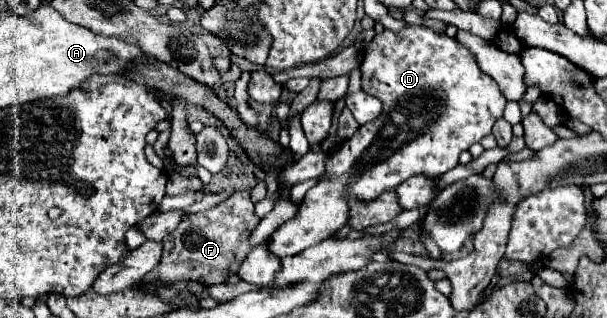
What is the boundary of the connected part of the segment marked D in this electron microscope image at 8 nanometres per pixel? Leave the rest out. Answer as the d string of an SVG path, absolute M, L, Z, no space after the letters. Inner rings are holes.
M413 25L411 29L403 31L385 29L383 33L375 35L371 45L365 49L361 73L363 91L383 101L383 115L367 125L361 125L359 131L351 139L343 141L335 153L327 153L327 169L323 177L319 177L317 185L307 191L297 215L271 235L271 251L277 257L297 255L343 229L351 217L349 199L355 199L357 203L371 203L385 191L397 189L413 175L439 177L457 167L461 151L467 151L473 143L479 143L491 133L493 123L503 117L507 103L495 85L495 79L481 73L475 57L463 45L459 45L457 39L439 35L423 25Z

